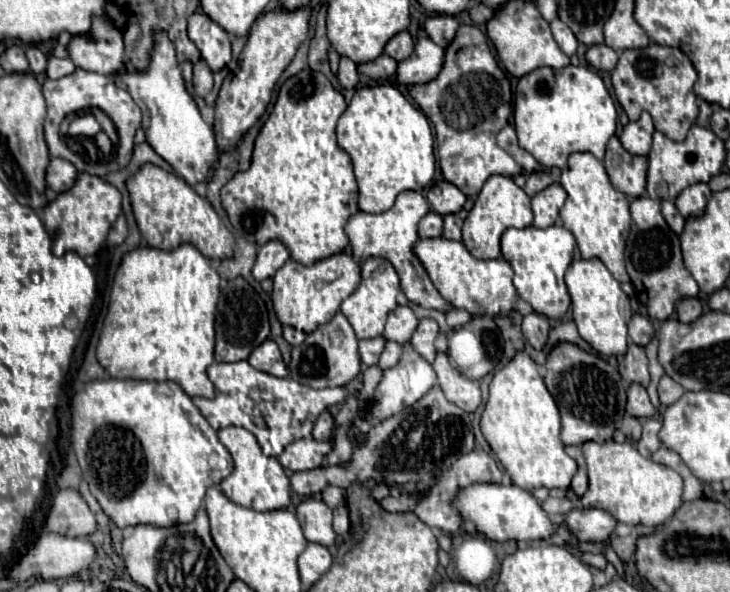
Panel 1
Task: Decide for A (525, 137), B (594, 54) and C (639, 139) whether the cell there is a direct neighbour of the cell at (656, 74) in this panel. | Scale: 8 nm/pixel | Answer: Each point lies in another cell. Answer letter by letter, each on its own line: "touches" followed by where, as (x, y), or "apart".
A: touches (614, 99)
B: touches (616, 64)
C: touches (651, 118)

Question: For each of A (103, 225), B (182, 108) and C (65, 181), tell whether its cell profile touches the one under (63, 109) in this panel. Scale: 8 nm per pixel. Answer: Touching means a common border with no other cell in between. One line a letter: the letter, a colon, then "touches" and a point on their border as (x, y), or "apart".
A: touches (92, 174)
B: touches (131, 96)
C: touches (66, 160)

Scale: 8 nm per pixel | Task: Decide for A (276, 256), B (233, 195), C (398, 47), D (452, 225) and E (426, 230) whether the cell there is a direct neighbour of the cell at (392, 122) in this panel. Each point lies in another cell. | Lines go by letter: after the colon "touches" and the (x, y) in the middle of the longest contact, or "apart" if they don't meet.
A: apart
B: touches (348, 155)
C: apart
D: apart
E: apart

